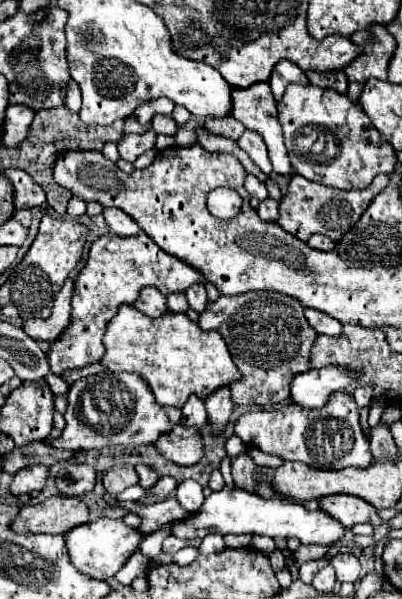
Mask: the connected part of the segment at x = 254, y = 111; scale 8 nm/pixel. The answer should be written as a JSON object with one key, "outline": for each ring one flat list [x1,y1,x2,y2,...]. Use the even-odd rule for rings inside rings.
{"outline":[[260,83,260,85,252,85,250,89,234,89,232,91,232,115,244,123,250,131,256,131,262,135,266,147,268,147,268,155,270,155,270,161,274,165,274,171,278,175,290,175,294,173,292,171,292,165,288,161,288,153,286,153,286,147,284,147,284,137,282,137,282,125,278,121,278,107,276,107,276,99,272,97,272,91,270,91,270,85,268,83]]}

